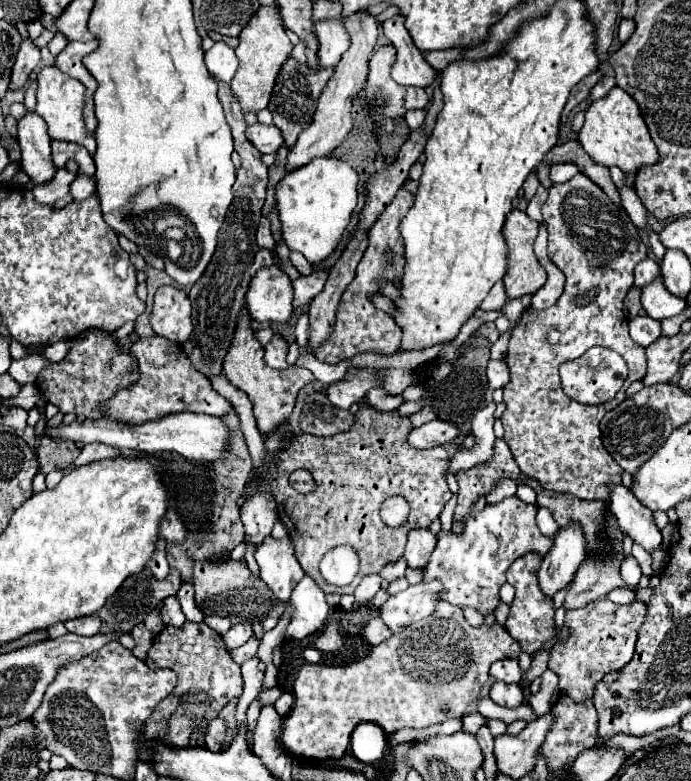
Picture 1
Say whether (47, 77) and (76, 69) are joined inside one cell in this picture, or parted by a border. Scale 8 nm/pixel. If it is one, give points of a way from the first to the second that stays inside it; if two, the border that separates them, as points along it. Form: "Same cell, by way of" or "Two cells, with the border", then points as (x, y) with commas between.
Two cells, with the border (55, 65), (58, 70), (79, 80), (86, 87), (85, 125), (87, 131), (91, 135), (95, 135)

